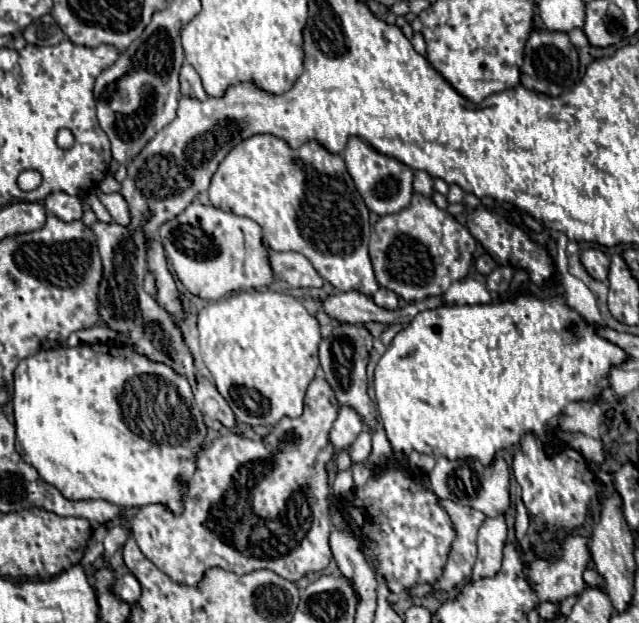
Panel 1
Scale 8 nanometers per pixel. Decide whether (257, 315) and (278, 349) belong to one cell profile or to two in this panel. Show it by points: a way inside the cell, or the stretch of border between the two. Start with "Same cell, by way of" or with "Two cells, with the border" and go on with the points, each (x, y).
Same cell, by way of (265, 338)

